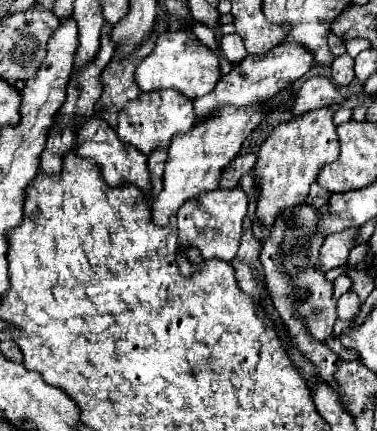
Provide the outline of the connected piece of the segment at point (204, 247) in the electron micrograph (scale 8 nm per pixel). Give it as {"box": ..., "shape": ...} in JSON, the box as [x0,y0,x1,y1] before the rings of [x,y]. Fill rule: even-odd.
{"box":[178,185,248,261],"shape":[[[240,185],[234,189],[214,189],[214,193],[202,193],[202,197],[192,197],[178,209],[178,231],[180,231],[180,245],[198,247],[204,261],[222,260],[232,261],[238,253],[238,245],[242,239],[242,223],[246,217],[248,201],[246,193]]]}

